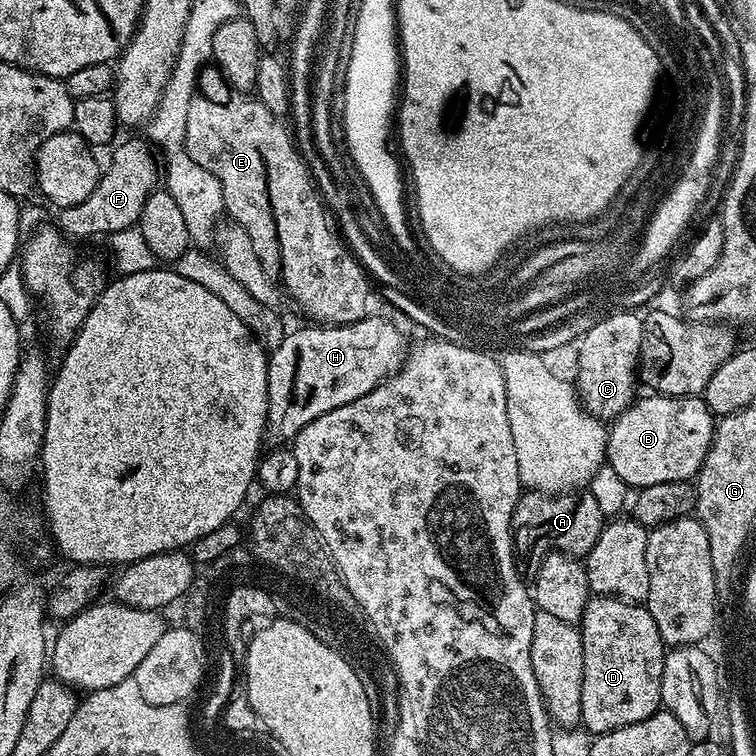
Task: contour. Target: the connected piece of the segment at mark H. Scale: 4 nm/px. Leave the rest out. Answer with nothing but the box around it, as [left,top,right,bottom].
[263,314,406,448]

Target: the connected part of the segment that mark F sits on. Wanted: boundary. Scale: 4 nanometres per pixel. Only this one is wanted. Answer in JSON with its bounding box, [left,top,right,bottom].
[58,139,158,242]

